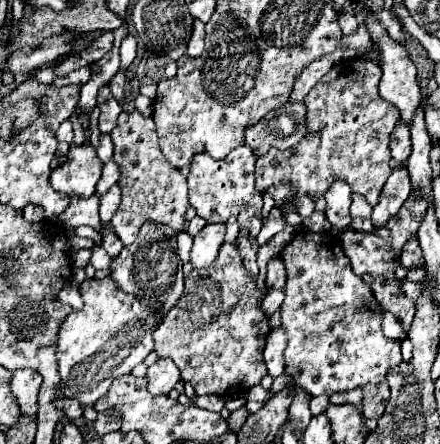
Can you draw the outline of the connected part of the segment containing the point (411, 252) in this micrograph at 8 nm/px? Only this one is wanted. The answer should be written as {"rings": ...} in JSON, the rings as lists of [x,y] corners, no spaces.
{"rings":[[[410,240],[410,244],[406,244],[406,252],[402,254],[402,266],[412,270],[412,268],[418,268],[422,266],[422,250],[418,248],[418,242],[416,240]]]}

